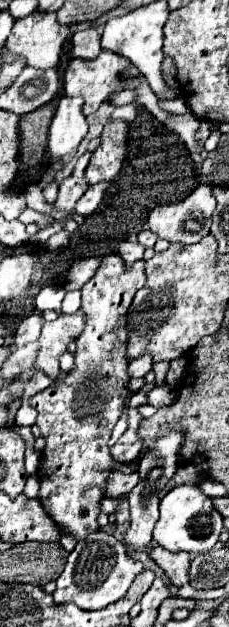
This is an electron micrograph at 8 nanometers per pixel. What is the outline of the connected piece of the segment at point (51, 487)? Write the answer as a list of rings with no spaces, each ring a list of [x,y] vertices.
[[[108,254],[100,258],[100,266],[96,274],[82,286],[82,310],[86,314],[86,328],[76,340],[76,368],[64,376],[58,384],[38,392],[36,396],[30,398],[30,404],[38,410],[38,420],[36,426],[40,428],[40,434],[46,440],[46,448],[40,458],[40,468],[38,468],[38,478],[42,482],[40,486],[40,502],[42,506],[50,512],[56,524],[66,534],[76,536],[78,540],[86,538],[90,532],[98,530],[96,516],[100,512],[100,500],[106,484],[106,472],[118,468],[120,472],[136,472],[136,462],[132,464],[116,464],[110,456],[108,448],[108,438],[112,434],[114,424],[122,416],[126,398],[130,396],[130,390],[126,388],[128,384],[128,360],[126,360],[126,322],[124,316],[128,312],[128,306],[132,304],[134,294],[146,284],[146,272],[144,272],[144,260],[138,260],[134,264],[126,264],[118,254]]]

